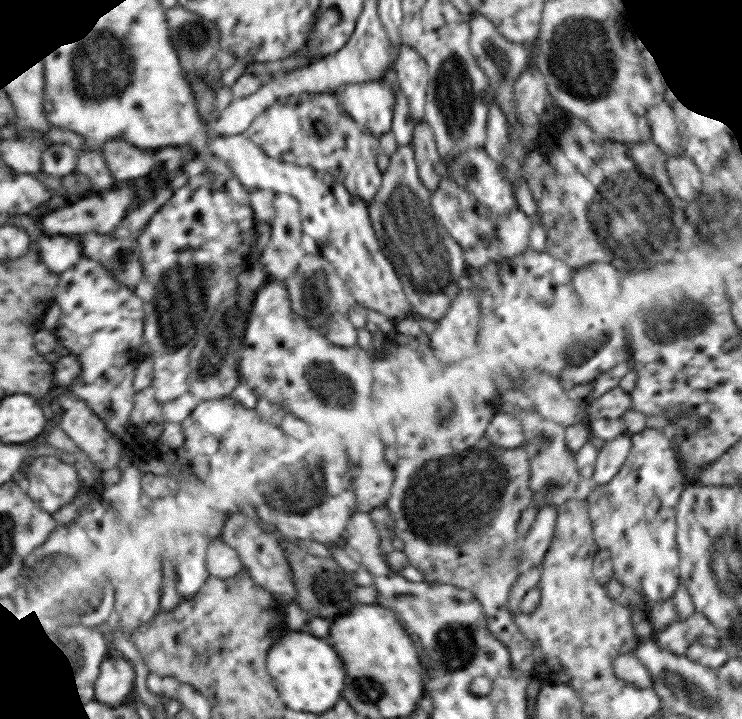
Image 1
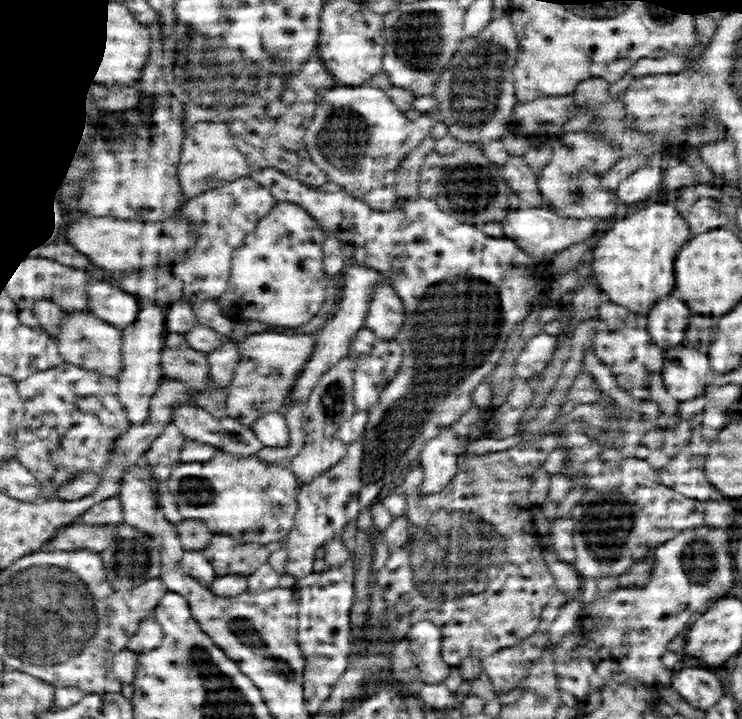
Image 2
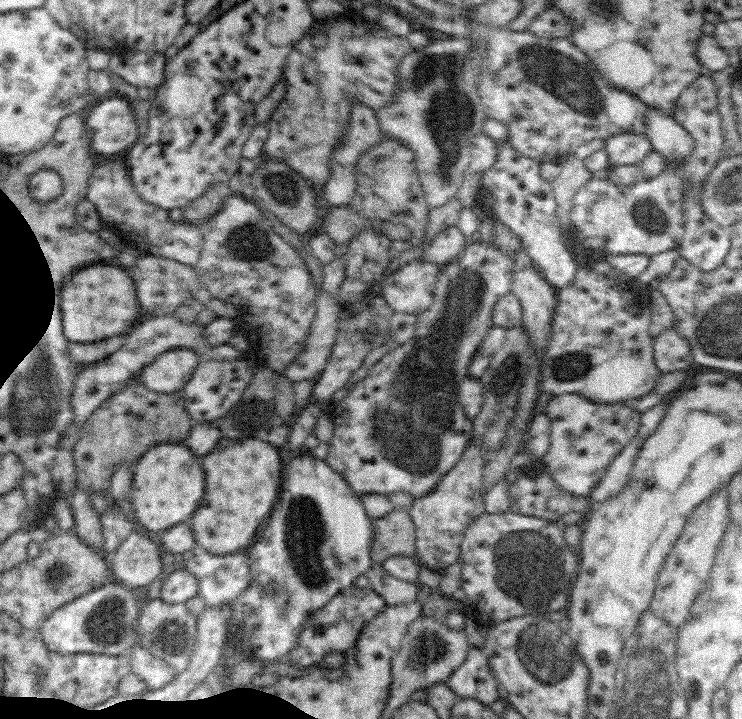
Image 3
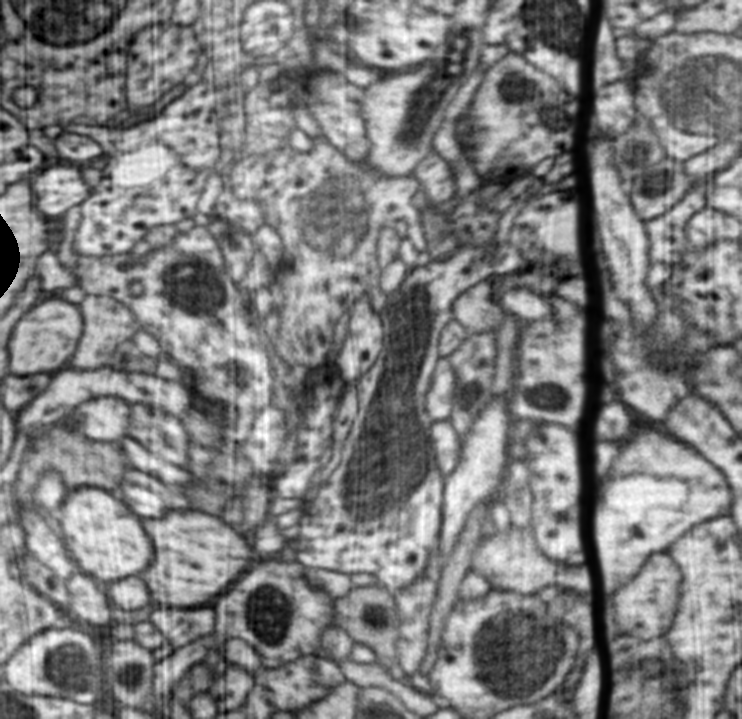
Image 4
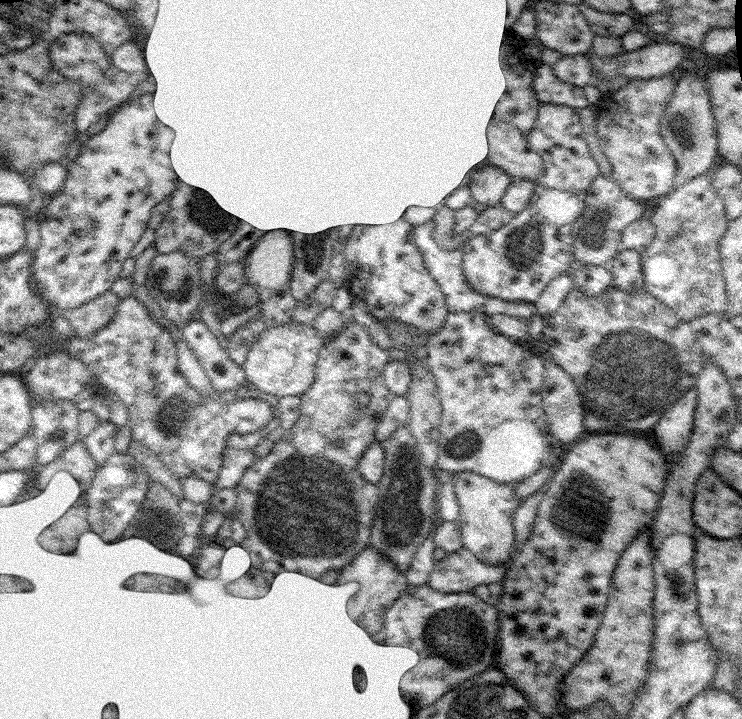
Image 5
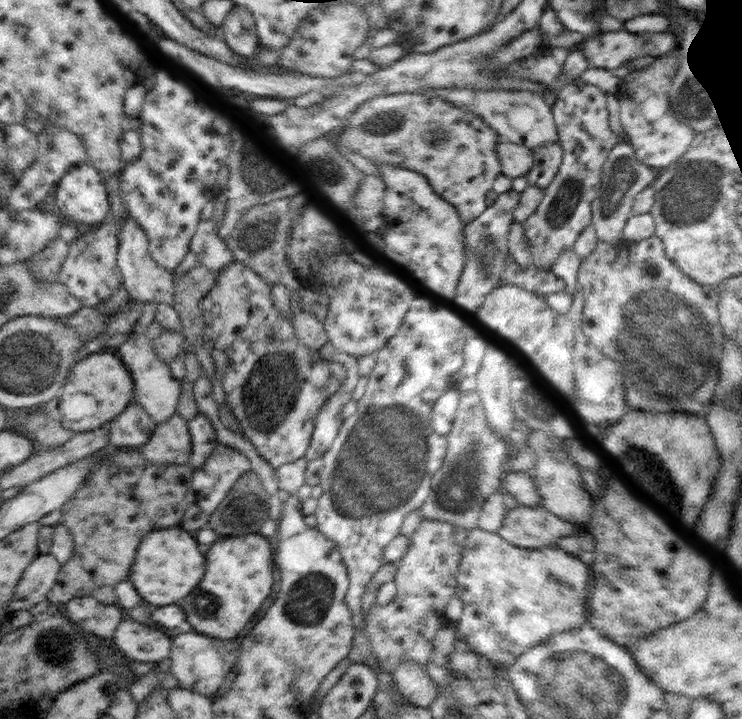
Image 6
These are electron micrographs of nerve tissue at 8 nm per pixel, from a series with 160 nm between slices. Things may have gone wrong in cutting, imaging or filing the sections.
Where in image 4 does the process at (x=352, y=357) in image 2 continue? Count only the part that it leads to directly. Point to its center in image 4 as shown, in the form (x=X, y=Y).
(x=440, y=396)

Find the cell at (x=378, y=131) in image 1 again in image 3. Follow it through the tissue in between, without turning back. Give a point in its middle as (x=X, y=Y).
(x=627, y=149)

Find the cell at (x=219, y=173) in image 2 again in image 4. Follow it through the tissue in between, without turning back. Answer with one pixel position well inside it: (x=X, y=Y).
(x=647, y=606)

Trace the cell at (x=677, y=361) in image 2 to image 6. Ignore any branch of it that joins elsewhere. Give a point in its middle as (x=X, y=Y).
(x=171, y=445)

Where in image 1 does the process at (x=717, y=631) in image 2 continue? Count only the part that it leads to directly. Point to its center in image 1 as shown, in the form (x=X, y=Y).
(x=19, y=419)

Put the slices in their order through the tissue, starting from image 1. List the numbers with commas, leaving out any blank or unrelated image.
1, 6, 5, 3, 4, 2

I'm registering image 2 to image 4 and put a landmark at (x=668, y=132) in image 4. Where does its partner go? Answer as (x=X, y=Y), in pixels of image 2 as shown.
(x=92, y=584)

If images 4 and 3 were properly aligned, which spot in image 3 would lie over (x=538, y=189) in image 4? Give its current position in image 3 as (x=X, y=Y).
(x=580, y=176)

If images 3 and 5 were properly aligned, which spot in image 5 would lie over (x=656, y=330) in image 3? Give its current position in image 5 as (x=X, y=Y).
(x=549, y=391)

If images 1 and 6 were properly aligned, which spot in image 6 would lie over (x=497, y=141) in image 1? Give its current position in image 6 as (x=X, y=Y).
(x=587, y=225)

